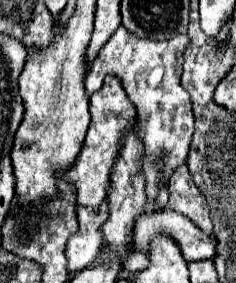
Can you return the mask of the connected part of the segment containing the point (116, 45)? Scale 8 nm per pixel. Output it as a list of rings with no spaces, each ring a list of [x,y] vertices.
[[[123,26],[115,30],[109,42],[101,48],[99,58],[95,58],[93,68],[85,80],[85,88],[89,94],[99,90],[103,78],[107,74],[115,74],[121,78],[129,98],[137,106],[137,122],[135,132],[143,144],[143,174],[145,174],[145,210],[153,210],[157,206],[157,194],[163,184],[167,184],[169,176],[177,166],[185,164],[187,150],[193,136],[193,114],[189,92],[181,86],[181,68],[183,68],[183,52],[189,44],[189,38],[175,36],[171,40],[157,41],[135,38]]]

